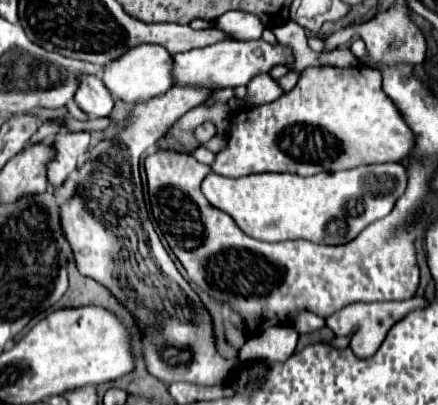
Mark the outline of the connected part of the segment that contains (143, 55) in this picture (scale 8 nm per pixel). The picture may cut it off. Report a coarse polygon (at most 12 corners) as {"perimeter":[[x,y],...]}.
{"perimeter":[[139,44],[103,70],[105,88],[127,104],[167,92],[171,54]]}

